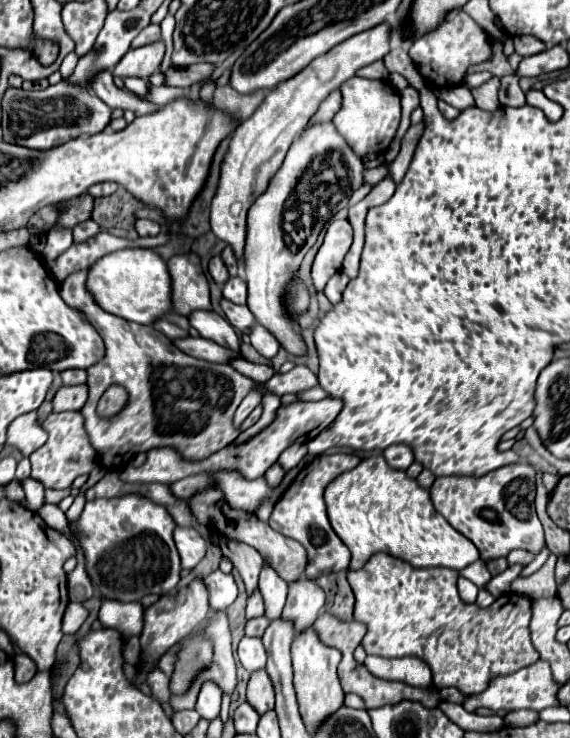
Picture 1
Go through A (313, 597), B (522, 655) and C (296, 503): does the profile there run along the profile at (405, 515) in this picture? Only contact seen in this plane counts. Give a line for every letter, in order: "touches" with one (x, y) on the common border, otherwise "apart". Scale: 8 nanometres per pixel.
A: apart
B: touches (405, 562)
C: touches (327, 512)

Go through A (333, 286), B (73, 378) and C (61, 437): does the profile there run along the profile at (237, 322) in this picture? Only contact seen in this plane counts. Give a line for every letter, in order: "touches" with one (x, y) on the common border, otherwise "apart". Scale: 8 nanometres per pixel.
A: apart
B: apart
C: apart

